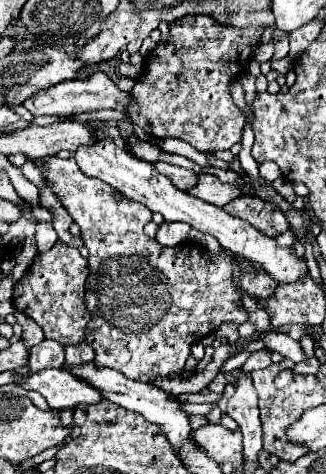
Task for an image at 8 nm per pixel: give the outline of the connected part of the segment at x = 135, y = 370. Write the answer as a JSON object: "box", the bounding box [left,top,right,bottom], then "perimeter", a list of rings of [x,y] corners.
{"box":[33,156,247,382],"perimeter":[[[45,156],[35,158],[33,164],[43,172],[47,186],[67,208],[73,222],[79,224],[81,240],[89,250],[85,306],[91,312],[91,322],[85,342],[95,350],[95,366],[113,368],[123,376],[141,382],[177,376],[181,374],[185,360],[189,358],[189,348],[197,338],[205,338],[207,334],[215,332],[223,322],[241,324],[247,320],[247,314],[237,308],[241,296],[235,292],[231,282],[233,268],[229,254],[211,254],[193,242],[183,242],[181,246],[171,248],[157,246],[157,242],[143,232],[143,226],[151,220],[151,210],[137,202],[129,202],[127,198],[117,202],[117,190],[83,174],[75,158],[63,160],[59,156]]]}

